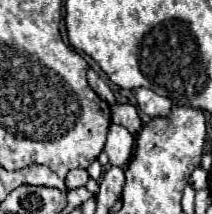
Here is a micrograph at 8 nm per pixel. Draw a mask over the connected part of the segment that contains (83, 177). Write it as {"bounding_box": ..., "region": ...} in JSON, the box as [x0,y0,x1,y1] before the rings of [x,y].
{"bounding_box":[65,169,89,189],"region":[[[73,169],[73,171],[69,171],[67,177],[65,177],[65,187],[67,187],[67,189],[77,189],[77,187],[85,185],[87,179],[89,179],[87,169]]]}

